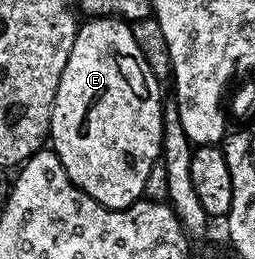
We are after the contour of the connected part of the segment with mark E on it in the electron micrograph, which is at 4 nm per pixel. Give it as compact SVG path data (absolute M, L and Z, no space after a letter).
M90 17L79 26L72 53L68 53L68 65L64 65L64 73L60 73L48 139L68 177L100 205L119 211L143 198L144 183L152 175L153 163L162 154L164 98L161 89L136 45L131 24L117 17Z

